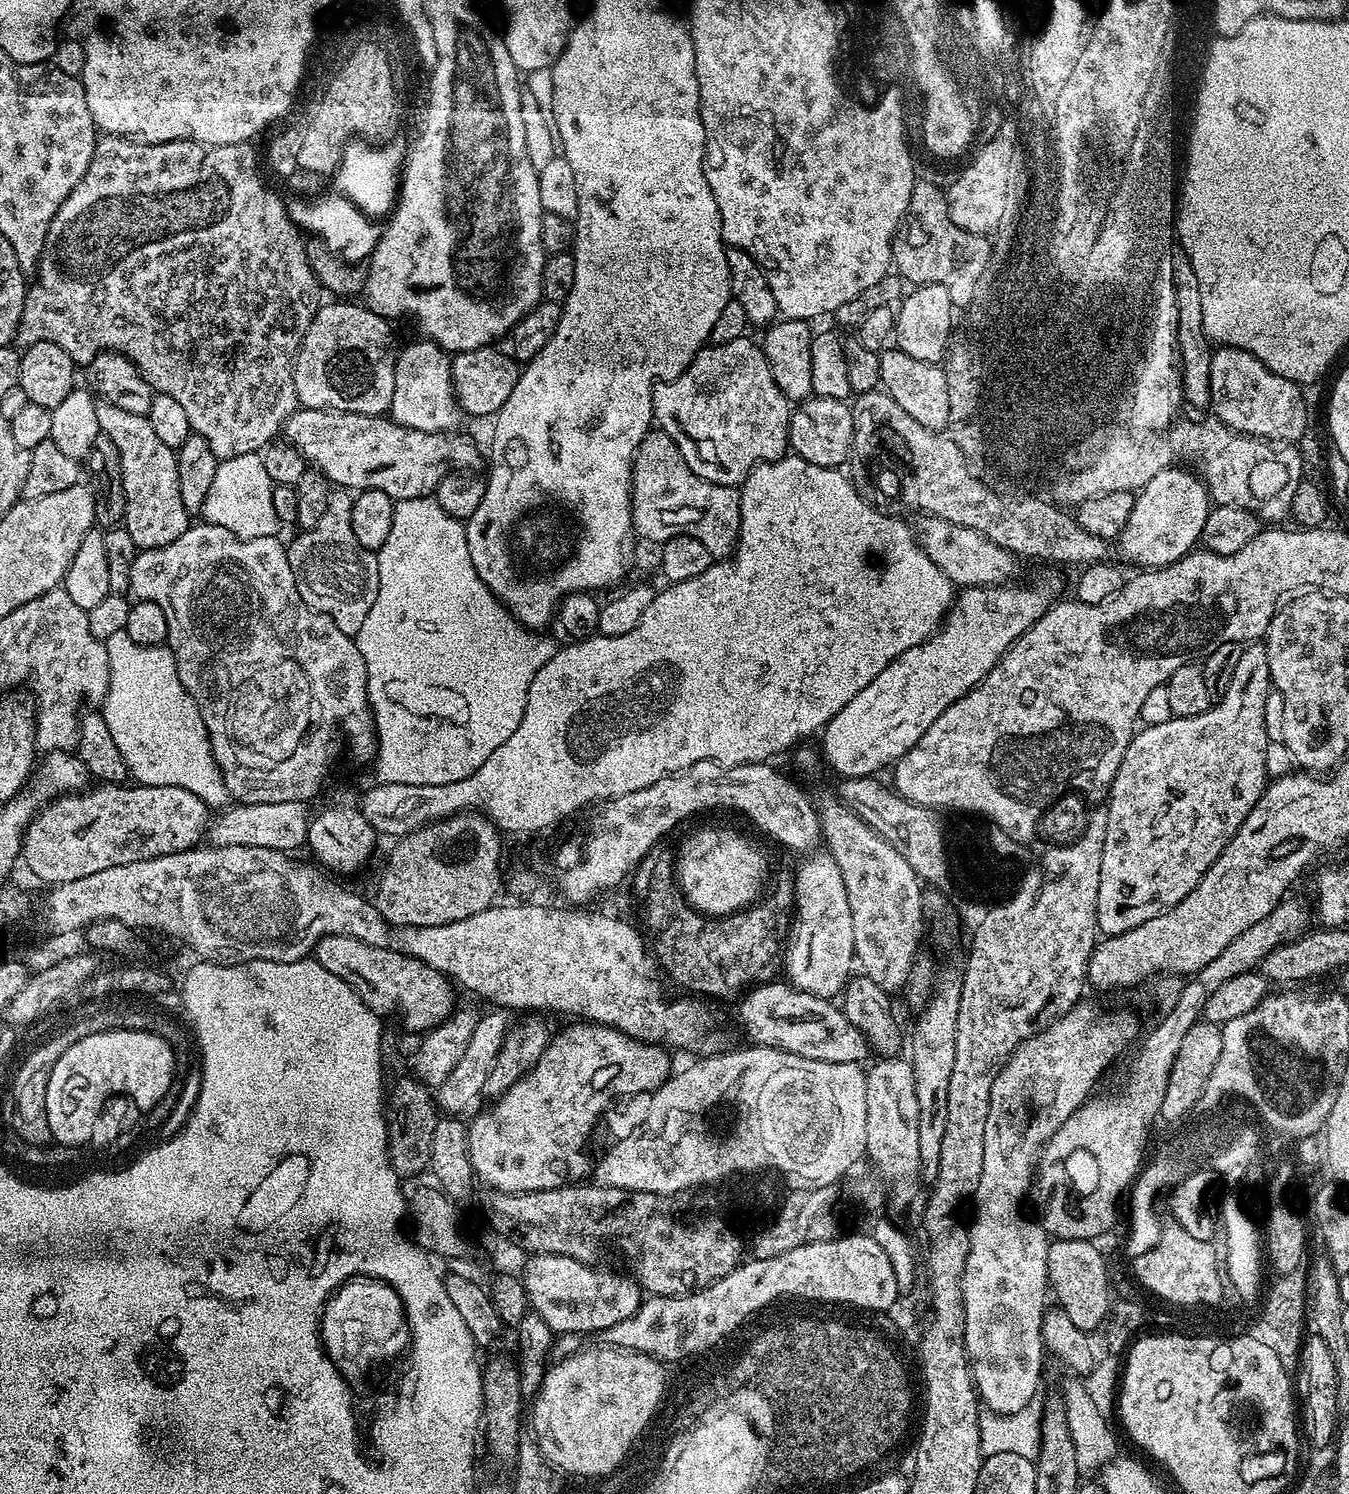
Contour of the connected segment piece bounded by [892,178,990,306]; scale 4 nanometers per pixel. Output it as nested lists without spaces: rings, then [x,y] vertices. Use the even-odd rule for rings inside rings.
[[[920,178],[917,179],[912,191],[908,215],[896,229],[896,238],[892,242],[892,263],[895,271],[909,285],[937,284],[943,286],[946,294],[958,298],[959,303],[961,300],[962,305],[968,306],[978,295],[978,289],[981,287],[981,285],[979,286],[980,279],[983,278],[984,271],[989,271],[990,268],[987,262],[990,251],[989,241],[988,236],[970,234],[966,230],[954,226],[954,222],[948,216],[948,198],[945,189]]]

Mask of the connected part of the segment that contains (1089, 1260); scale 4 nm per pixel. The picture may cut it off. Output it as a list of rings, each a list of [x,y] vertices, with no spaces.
[[[1053,1239],[1048,1246],[1048,1283],[1051,1295],[1056,1295],[1055,1303],[1066,1312],[1078,1326],[1078,1329],[1092,1334],[1109,1318],[1110,1299],[1108,1300],[1108,1264],[1097,1245],[1090,1240],[1057,1240]]]

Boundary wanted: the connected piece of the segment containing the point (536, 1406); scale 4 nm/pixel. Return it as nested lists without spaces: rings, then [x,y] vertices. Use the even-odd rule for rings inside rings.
[[[599,1347],[576,1352],[553,1368],[551,1365],[530,1404],[532,1434],[541,1456],[553,1469],[572,1476],[575,1472],[609,1473],[629,1440],[650,1422],[658,1398],[665,1393],[661,1379],[666,1372],[655,1356]]]

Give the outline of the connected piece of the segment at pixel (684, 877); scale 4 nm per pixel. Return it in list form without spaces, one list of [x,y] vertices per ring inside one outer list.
[[[724,828],[692,833],[677,849],[675,871],[681,895],[701,915],[722,918],[753,905],[760,896],[758,874],[768,868],[763,856],[744,838]]]

